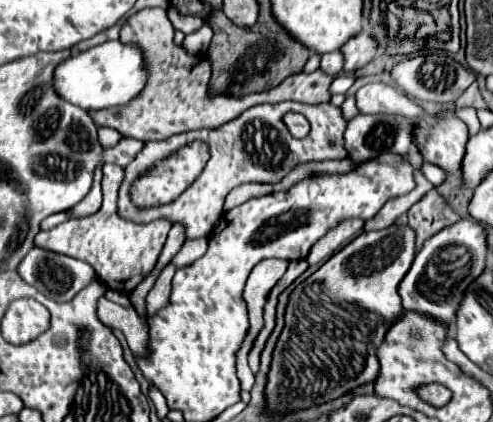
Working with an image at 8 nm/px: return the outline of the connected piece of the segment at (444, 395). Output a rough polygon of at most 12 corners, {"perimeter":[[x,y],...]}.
{"perimeter":[[441,384],[423,388],[423,400],[433,406],[441,406],[449,400],[449,390]]}

